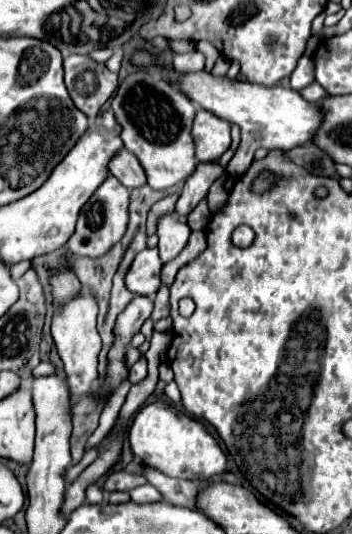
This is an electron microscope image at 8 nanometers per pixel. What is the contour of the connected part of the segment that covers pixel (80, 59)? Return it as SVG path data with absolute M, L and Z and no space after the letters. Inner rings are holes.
M69 55L63 59L65 85L77 109L89 119L95 119L115 93L119 85L119 73L109 71L103 63L93 61L87 55Z

